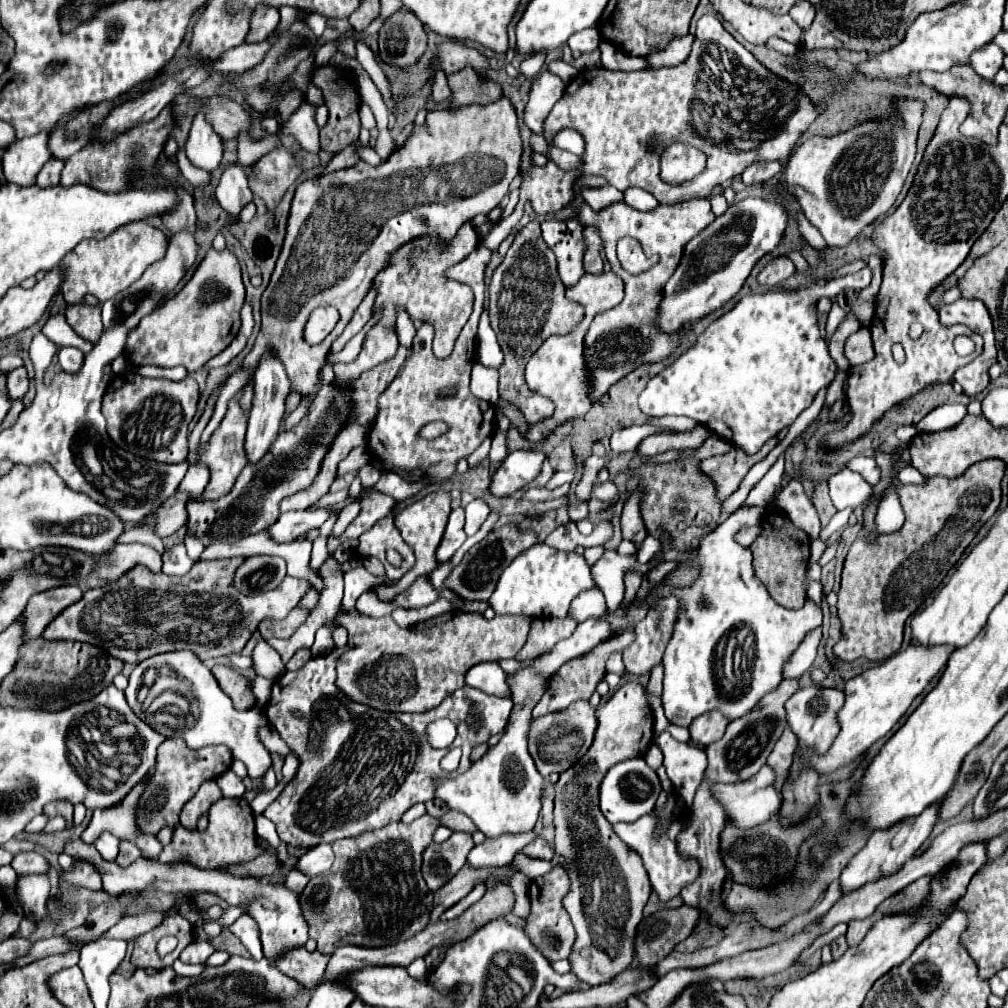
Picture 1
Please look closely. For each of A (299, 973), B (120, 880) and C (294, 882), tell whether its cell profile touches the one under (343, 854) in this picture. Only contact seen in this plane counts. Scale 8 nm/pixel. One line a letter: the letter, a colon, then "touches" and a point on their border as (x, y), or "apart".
A: touches (322, 953)
B: touches (303, 916)
C: touches (305, 885)

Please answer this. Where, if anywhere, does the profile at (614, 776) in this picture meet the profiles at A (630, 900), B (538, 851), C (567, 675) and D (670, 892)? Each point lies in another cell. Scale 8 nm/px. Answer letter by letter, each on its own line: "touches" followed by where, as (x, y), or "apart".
A: touches (602, 780)
B: apart
C: apart
D: touches (631, 821)

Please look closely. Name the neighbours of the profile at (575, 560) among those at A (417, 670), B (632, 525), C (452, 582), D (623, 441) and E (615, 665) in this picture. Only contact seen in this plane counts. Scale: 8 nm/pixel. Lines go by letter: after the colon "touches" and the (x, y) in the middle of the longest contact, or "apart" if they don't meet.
A: touches (515, 614)
B: apart
C: touches (507, 565)
D: apart
E: apart

